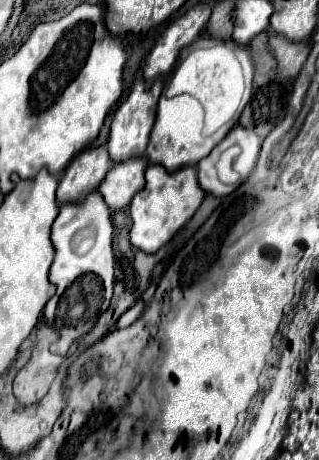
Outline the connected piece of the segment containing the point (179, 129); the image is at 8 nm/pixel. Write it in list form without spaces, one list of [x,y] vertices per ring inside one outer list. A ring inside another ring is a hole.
[[[181,94],[175,98],[161,96],[159,106],[157,106],[157,120],[155,120],[155,126],[151,130],[151,140],[149,140],[149,148],[147,148],[149,162],[161,164],[169,172],[179,170],[181,166],[197,164],[201,158],[205,158],[221,142],[221,138],[231,130],[231,126],[237,122],[237,116],[239,116],[239,112],[237,112],[235,118],[231,122],[227,122],[221,130],[217,130],[211,136],[203,136],[199,112],[201,110],[195,108],[195,98],[191,98],[189,94]]]

